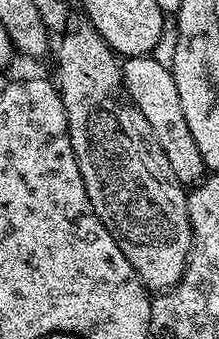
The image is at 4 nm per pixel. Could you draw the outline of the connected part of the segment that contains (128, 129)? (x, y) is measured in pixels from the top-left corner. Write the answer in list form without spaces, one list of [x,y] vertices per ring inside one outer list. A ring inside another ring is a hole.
[[[75,24],[61,34],[59,41],[62,42],[56,45],[56,84],[68,119],[72,151],[76,155],[88,199],[104,227],[108,227],[112,239],[116,239],[120,251],[124,251],[124,259],[132,263],[136,275],[140,275],[147,290],[165,291],[182,278],[186,254],[192,243],[190,216],[186,206],[187,190],[176,179],[168,159],[164,159],[164,151],[160,151],[160,143],[156,143],[152,127],[148,127],[148,119],[144,119],[144,115],[140,115],[138,108],[130,101],[122,82],[122,67],[114,50],[90,24],[81,24]]]

